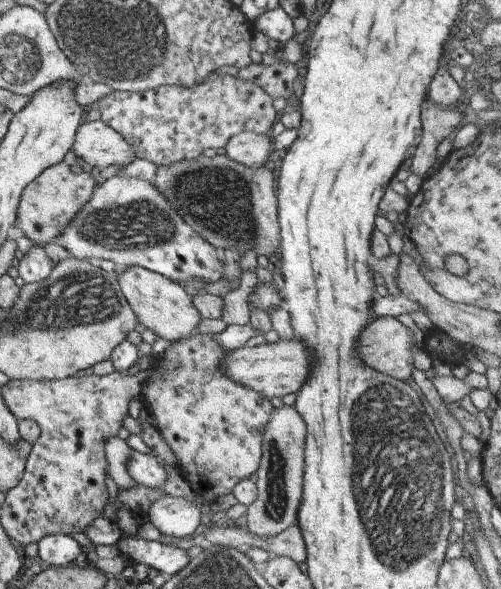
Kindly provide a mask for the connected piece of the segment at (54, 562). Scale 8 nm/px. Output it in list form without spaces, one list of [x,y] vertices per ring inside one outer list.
[[[66,534],[44,535],[36,541],[38,555],[36,560],[43,566],[63,567],[72,565],[80,553],[80,546]]]

